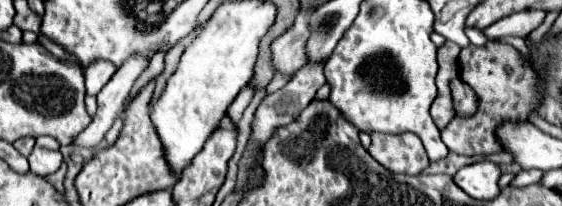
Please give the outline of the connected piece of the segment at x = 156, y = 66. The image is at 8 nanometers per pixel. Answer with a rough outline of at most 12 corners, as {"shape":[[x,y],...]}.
{"shape":[[168,51],[155,54],[149,66],[136,80],[125,102],[136,96],[141,88],[160,74]]}

